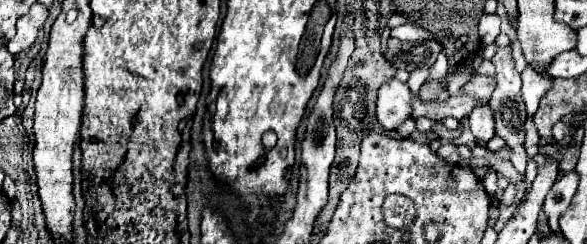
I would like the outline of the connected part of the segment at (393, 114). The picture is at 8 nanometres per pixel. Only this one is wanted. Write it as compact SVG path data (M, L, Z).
M392 78L378 90L378 122L386 130L396 130L406 118L412 116L410 88L406 82Z

